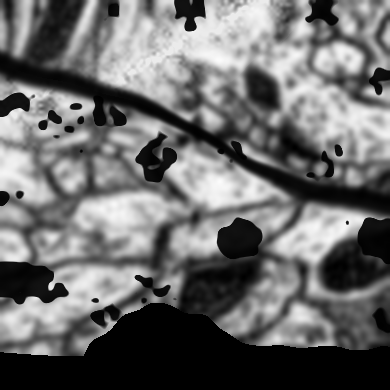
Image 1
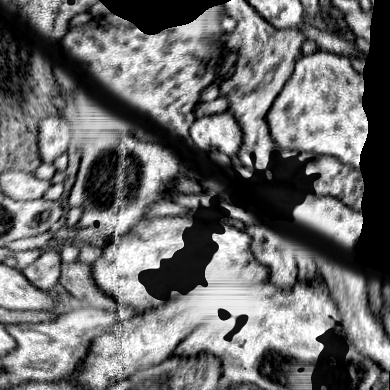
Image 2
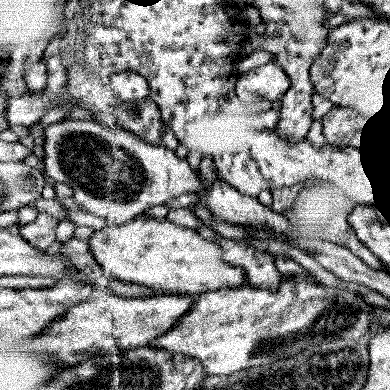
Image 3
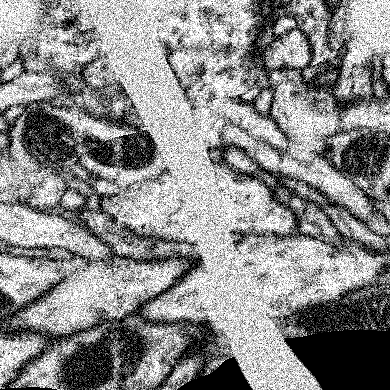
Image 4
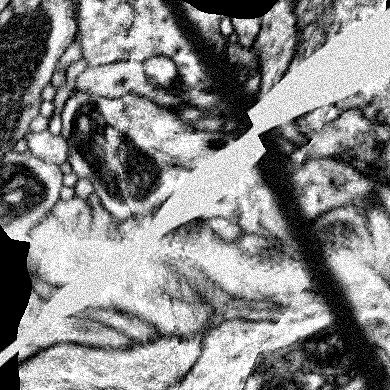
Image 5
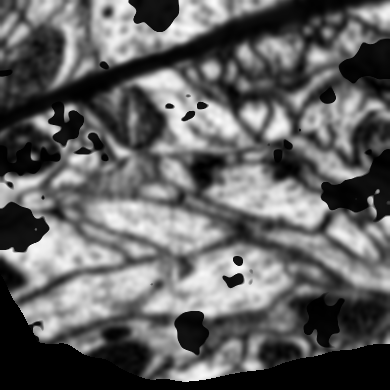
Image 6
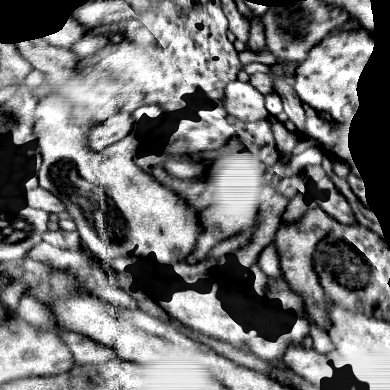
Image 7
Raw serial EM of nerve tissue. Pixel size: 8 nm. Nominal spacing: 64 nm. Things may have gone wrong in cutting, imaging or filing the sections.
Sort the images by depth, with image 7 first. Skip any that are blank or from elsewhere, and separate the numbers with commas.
7, 6, 5, 4, 3, 2, 1

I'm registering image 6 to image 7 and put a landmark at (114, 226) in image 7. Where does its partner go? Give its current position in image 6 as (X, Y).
(142, 123)

